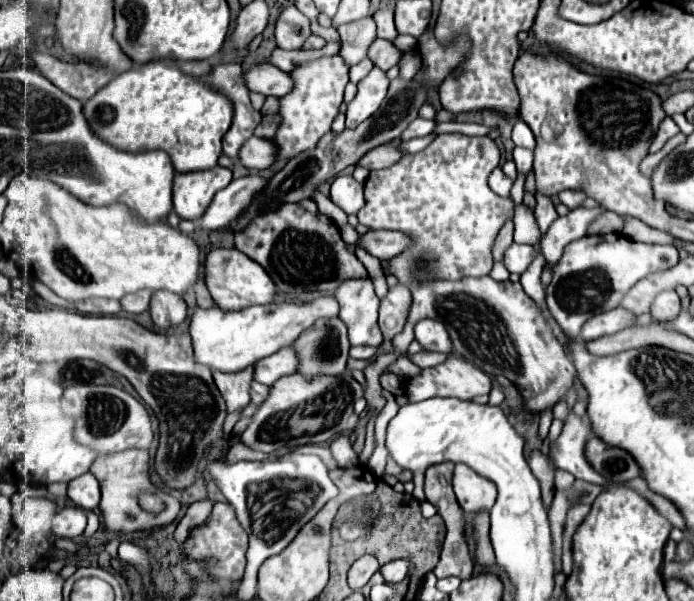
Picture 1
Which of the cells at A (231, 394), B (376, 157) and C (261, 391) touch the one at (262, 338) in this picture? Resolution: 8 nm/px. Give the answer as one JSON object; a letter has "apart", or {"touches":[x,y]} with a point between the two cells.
{"A":{"touches":[232,371]},"B":"apart","C":"apart"}

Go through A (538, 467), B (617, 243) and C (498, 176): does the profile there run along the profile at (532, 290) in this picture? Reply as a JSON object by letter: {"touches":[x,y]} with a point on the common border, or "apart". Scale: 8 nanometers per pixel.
{"A":"apart","B":{"touches":[544,294]},"C":"apart"}

